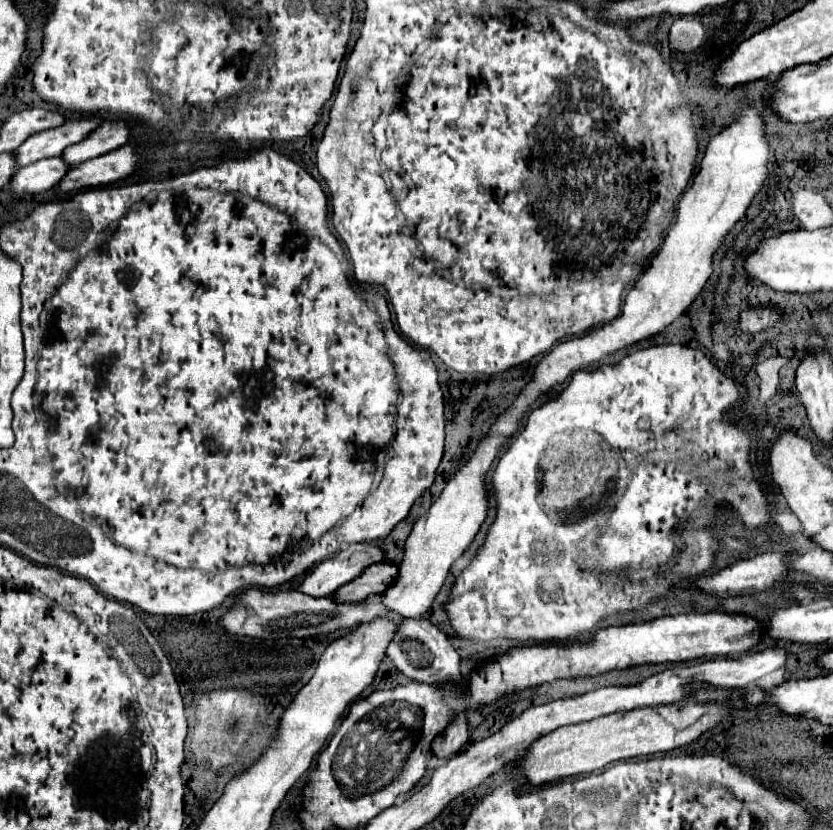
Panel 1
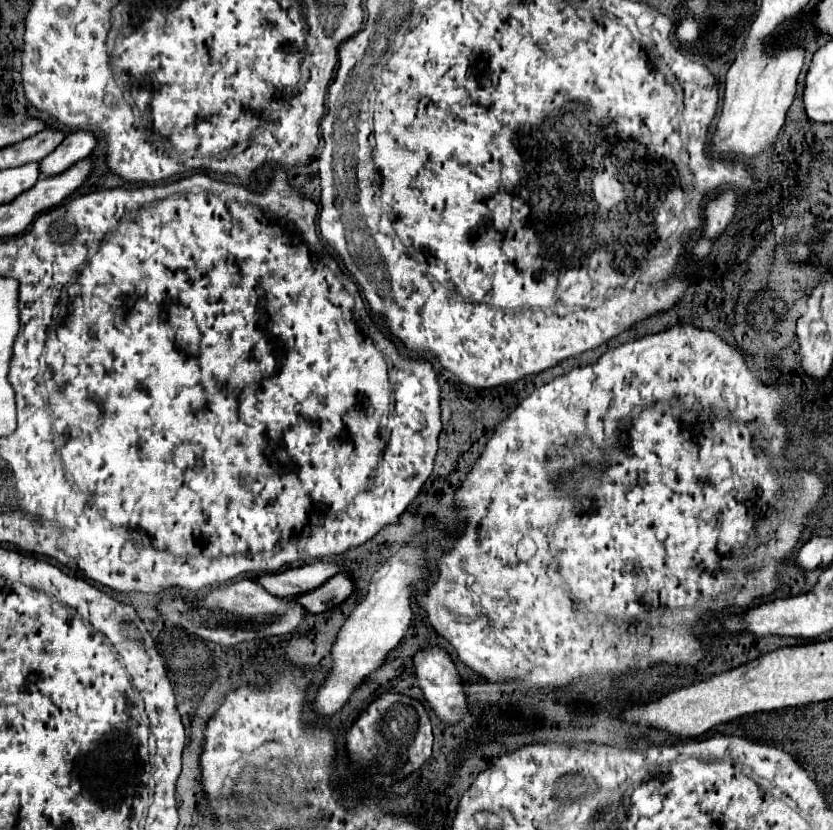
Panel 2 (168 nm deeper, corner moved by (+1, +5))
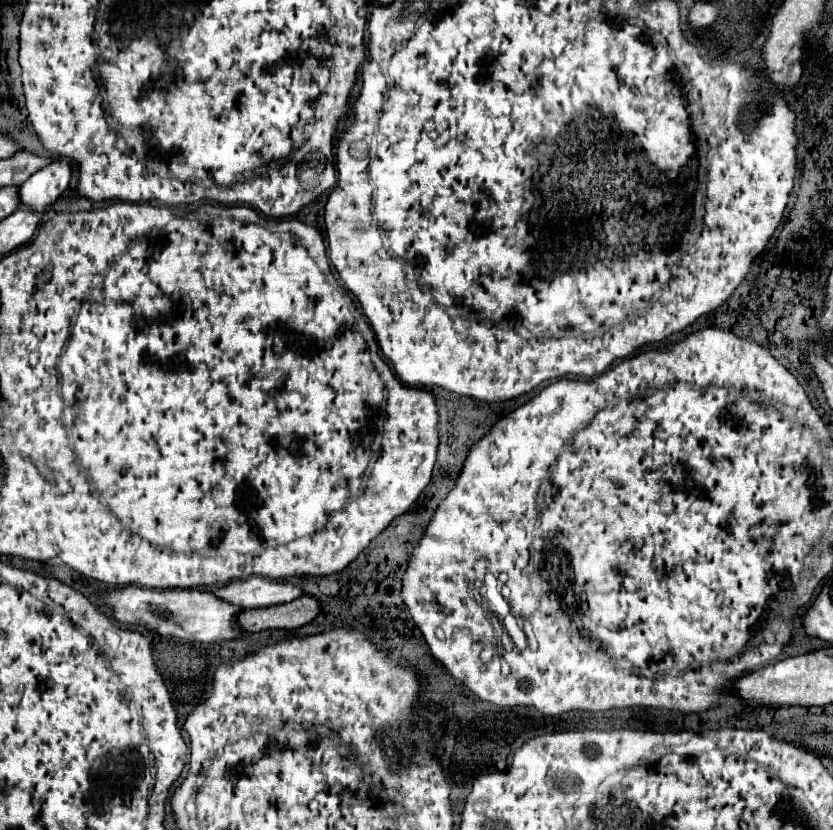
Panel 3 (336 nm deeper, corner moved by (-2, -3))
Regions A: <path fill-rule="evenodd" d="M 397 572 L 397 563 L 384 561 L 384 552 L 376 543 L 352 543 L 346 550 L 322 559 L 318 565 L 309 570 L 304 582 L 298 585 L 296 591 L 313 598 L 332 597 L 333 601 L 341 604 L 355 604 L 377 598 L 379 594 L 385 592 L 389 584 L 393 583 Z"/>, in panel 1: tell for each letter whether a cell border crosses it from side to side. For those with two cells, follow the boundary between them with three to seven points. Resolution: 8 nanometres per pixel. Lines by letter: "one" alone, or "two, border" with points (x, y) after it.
A: two, border (383, 561), (379, 560), (369, 565), (353, 579), (341, 585), (332, 596)

